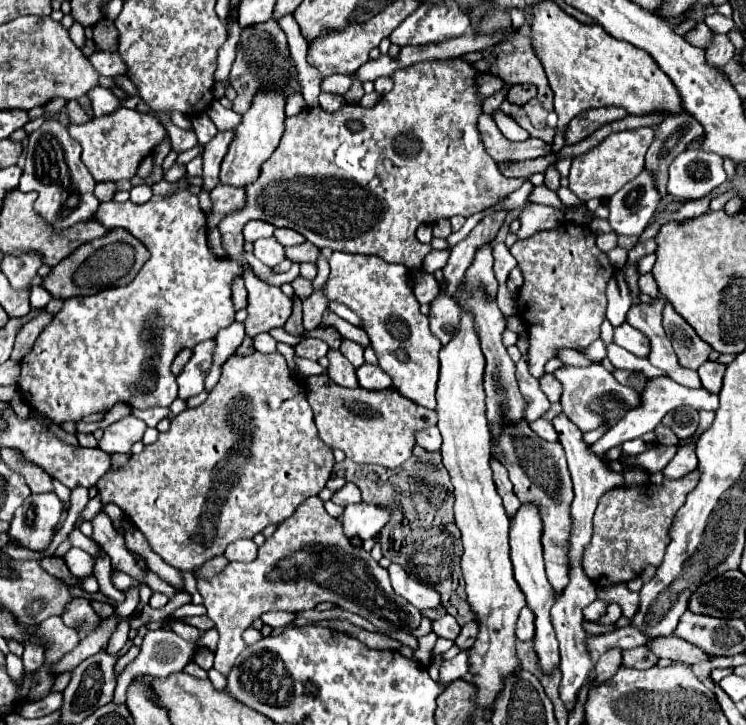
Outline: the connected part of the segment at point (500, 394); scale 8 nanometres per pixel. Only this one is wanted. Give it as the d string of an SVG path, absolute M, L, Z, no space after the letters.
M478 291L474 293L472 299L468 299L466 303L466 309L470 309L474 313L474 319L476 319L476 329L478 329L478 335L482 337L482 351L484 351L484 357L486 357L486 373L484 373L484 389L486 389L486 417L488 421L494 421L494 423L508 423L508 421L520 421L524 415L524 399L518 391L518 385L516 385L516 377L514 377L514 361L508 357L506 353L506 347L502 343L502 331L506 329L506 323L504 323L504 315L502 311L498 309L496 301L486 301L484 295Z

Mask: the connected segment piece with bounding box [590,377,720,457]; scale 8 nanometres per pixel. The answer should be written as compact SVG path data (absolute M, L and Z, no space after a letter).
M656 377L656 379L650 379L646 383L646 389L642 391L642 405L638 409L632 409L628 411L620 421L616 421L594 445L590 445L590 451L594 455L604 455L608 449L612 447L618 447L622 445L624 441L630 441L630 439L638 439L642 437L644 433L648 431L654 431L656 425L660 423L660 419L670 411L670 409L676 409L676 407L692 407L696 411L716 411L718 409L718 395L716 393L710 393L706 389L690 389L690 387L684 387L684 385L678 385L674 383L670 377Z

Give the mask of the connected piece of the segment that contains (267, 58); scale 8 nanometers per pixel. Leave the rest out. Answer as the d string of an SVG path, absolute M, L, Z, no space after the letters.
M270 19L266 23L256 23L256 25L250 25L250 27L242 27L236 61L234 61L232 71L230 71L230 85L238 91L232 109L240 115L250 109L252 99L262 89L280 85L286 95L300 93L296 61L290 55L286 33L282 31L282 27L274 19Z

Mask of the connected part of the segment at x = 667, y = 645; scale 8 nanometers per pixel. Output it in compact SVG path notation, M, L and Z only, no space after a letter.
M674 635L656 637L656 639L648 641L644 647L648 647L648 651L652 651L656 657L668 657L676 663L686 663L686 665L702 663L708 659L708 655L702 653L702 649L698 649L696 645L690 645L688 641L682 641Z

